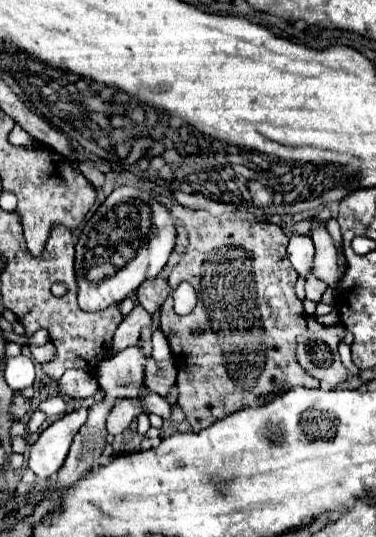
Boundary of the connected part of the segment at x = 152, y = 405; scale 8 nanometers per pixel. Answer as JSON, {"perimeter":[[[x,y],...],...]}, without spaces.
{"perimeter":[[[150,392],[148,396],[144,396],[144,398],[140,398],[142,400],[142,406],[146,408],[146,414],[158,414],[158,416],[162,416],[162,418],[168,418],[170,416],[170,404],[162,398],[162,396],[158,396],[158,394],[154,394],[154,392]]]}

